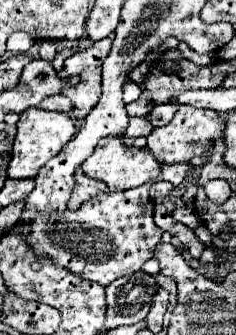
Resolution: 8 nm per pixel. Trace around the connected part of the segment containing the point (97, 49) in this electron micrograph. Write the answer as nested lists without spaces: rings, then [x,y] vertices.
[[[111,32],[107,38],[93,42],[87,50],[69,56],[65,60],[63,70],[59,72],[59,76],[73,76],[73,74],[81,76],[81,84],[65,92],[65,96],[73,102],[75,118],[85,118],[101,96],[101,64],[111,50],[113,38],[115,34]]]

